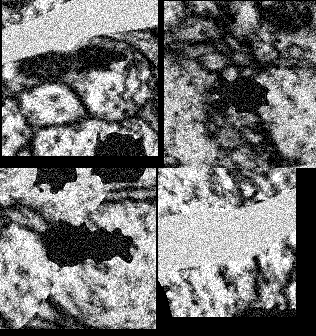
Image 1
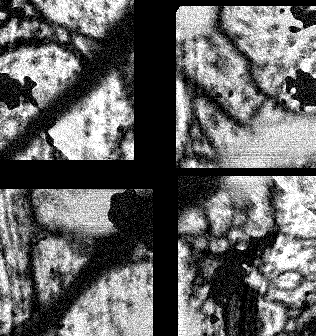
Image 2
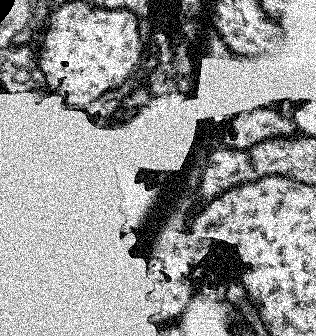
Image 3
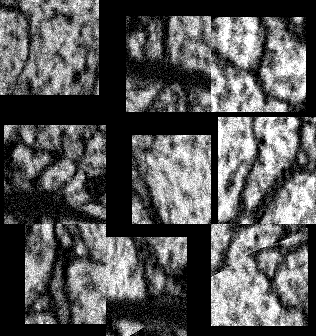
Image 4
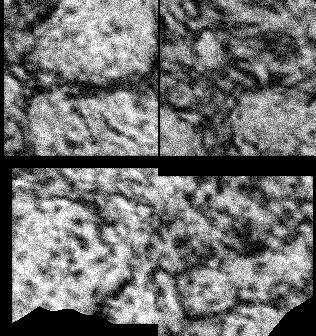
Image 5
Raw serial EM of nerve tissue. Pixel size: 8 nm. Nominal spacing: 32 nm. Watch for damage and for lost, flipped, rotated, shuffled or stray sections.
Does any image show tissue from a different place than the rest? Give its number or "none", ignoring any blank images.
none

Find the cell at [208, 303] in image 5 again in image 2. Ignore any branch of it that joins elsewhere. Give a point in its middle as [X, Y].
[59, 198]

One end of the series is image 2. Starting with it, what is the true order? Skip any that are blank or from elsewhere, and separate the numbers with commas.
2, 3, 1, 5, 4

